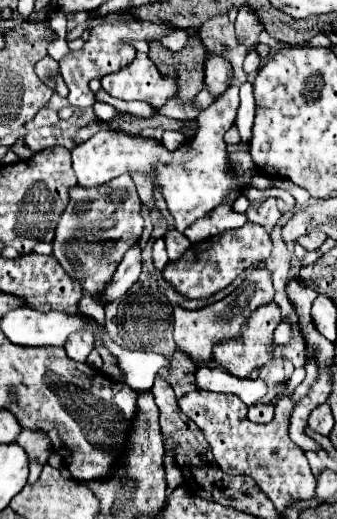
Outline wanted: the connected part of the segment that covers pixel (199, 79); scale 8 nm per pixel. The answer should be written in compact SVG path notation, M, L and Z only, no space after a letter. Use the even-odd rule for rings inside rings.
M189 39L187 47L179 53L155 51L149 43L149 57L155 61L159 71L173 77L179 85L179 99L191 101L205 87L205 55L207 49L201 39Z

